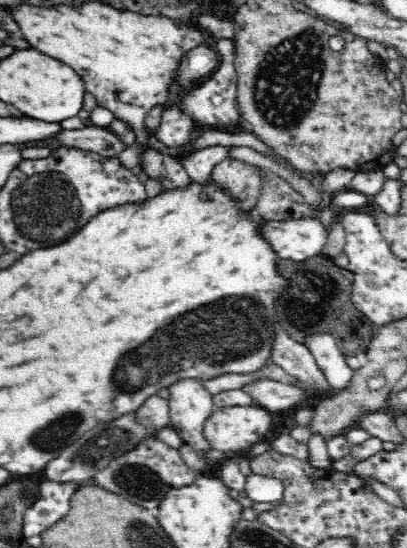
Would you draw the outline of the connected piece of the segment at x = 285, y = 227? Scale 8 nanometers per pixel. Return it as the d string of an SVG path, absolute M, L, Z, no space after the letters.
M319 214L315 219L293 219L291 221L265 220L258 227L260 236L268 243L273 250L277 260L289 260L300 262L314 255L321 253L327 235L319 221Z

